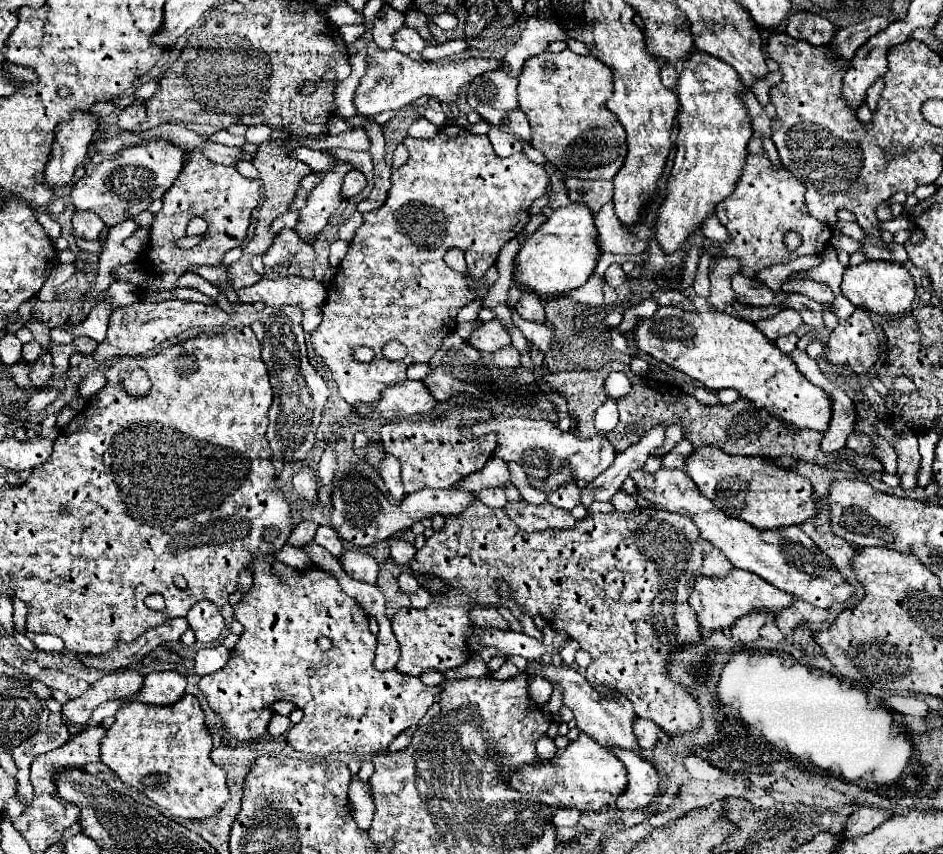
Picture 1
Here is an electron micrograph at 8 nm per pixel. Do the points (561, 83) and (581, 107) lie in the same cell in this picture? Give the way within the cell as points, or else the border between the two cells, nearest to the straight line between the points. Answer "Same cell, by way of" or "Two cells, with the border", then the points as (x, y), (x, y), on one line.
Same cell, by way of (569, 94)

